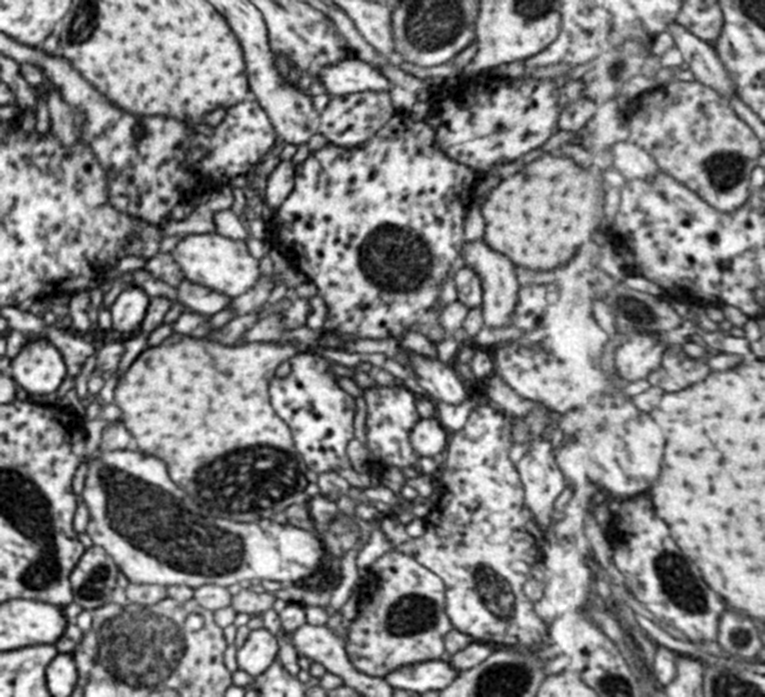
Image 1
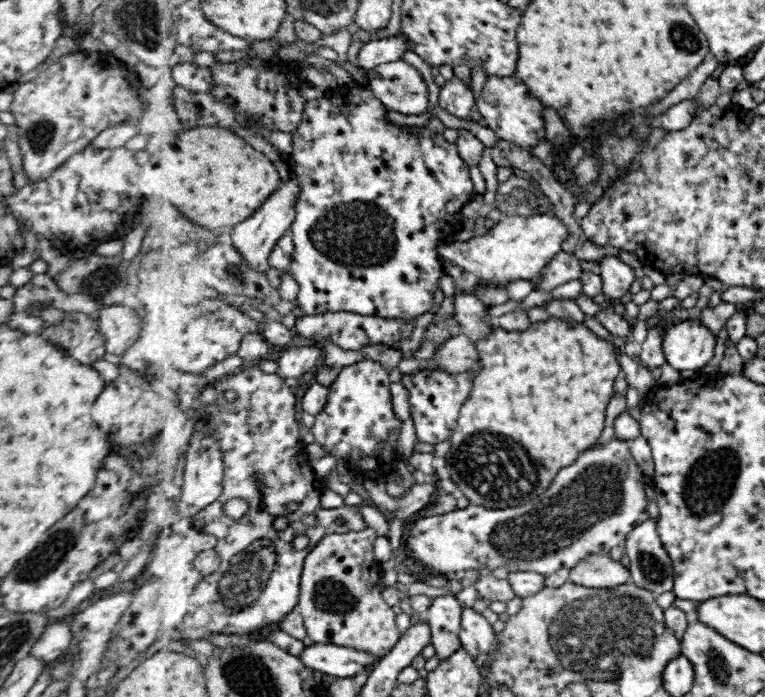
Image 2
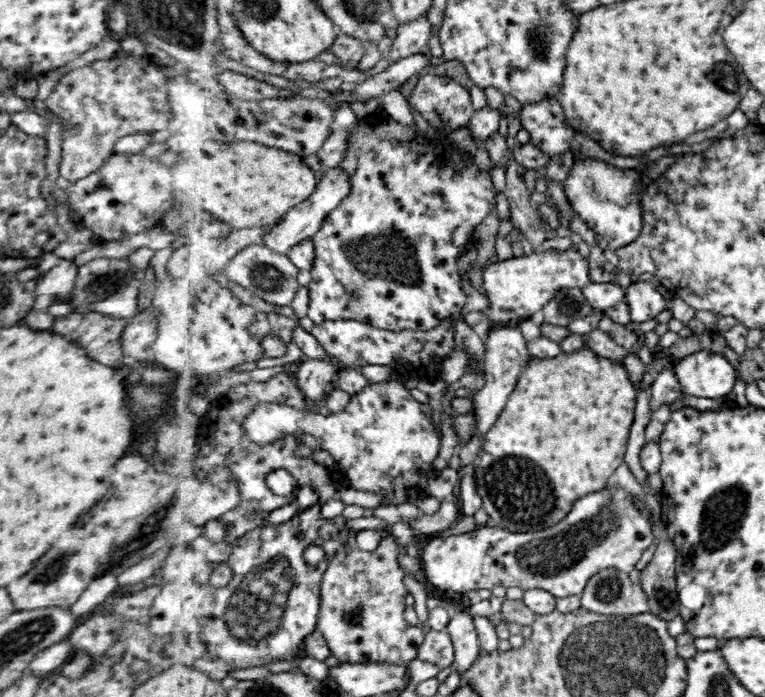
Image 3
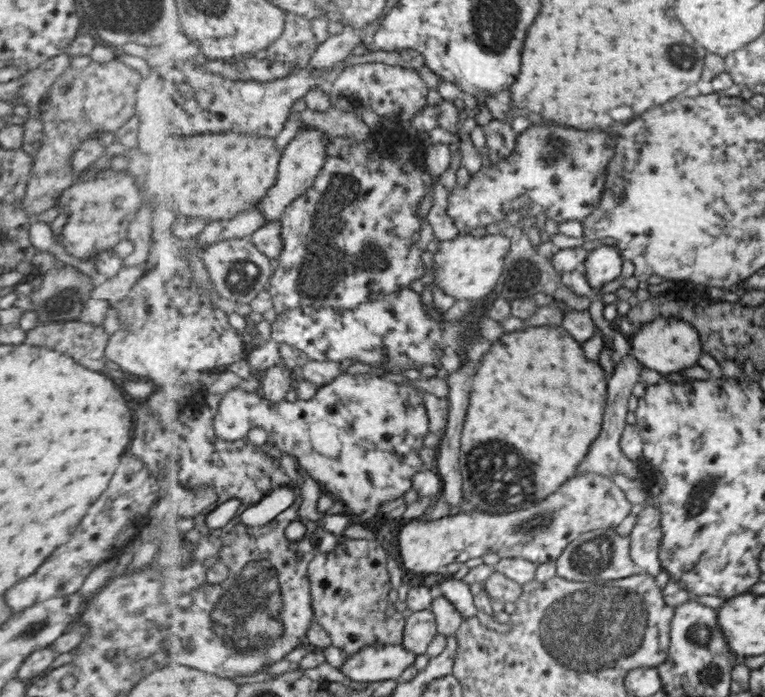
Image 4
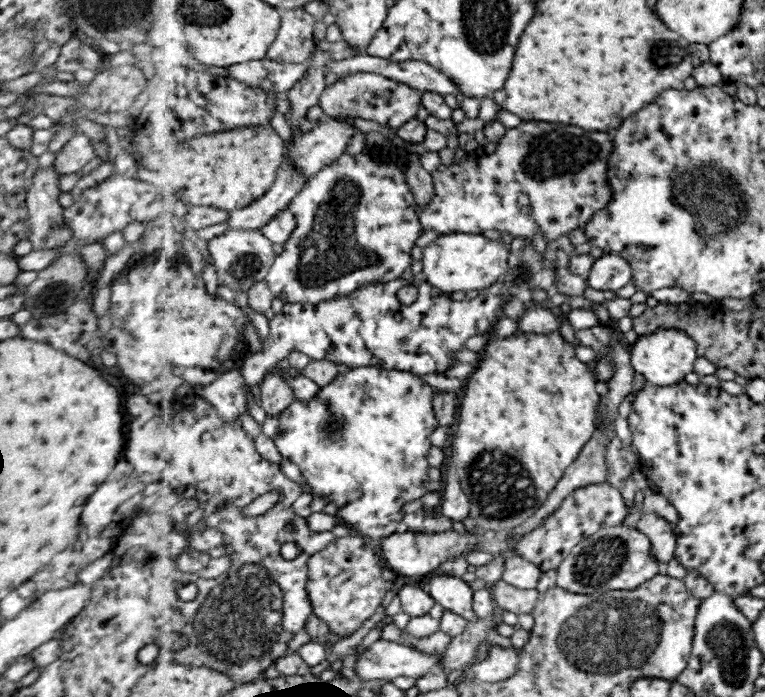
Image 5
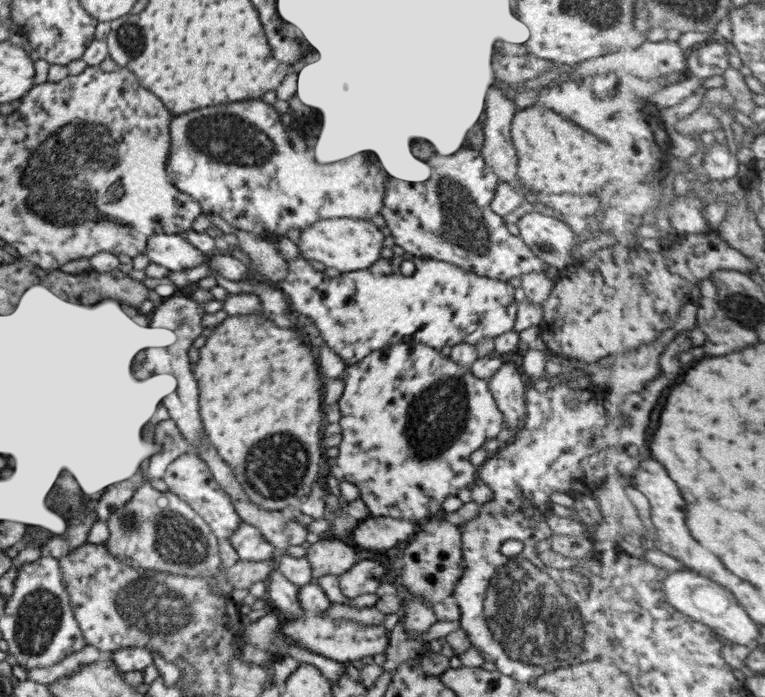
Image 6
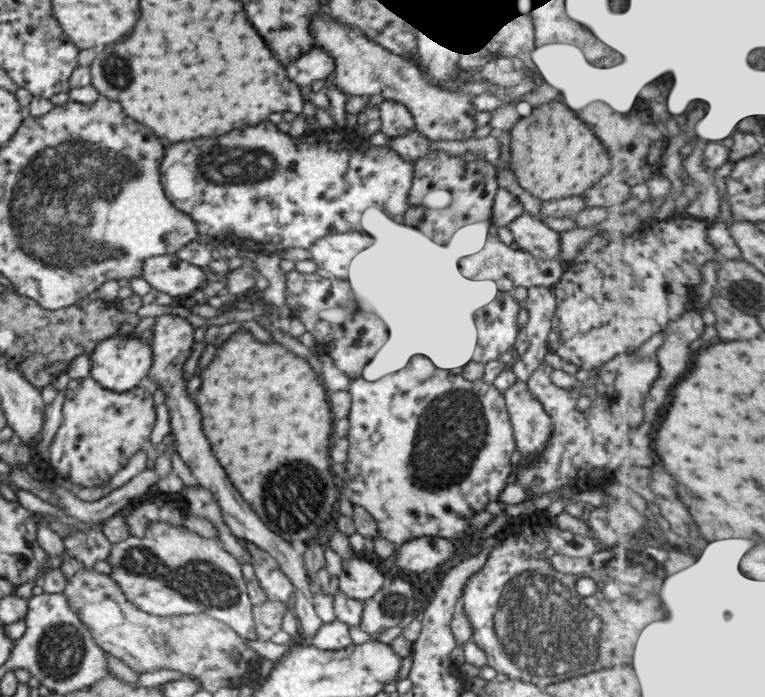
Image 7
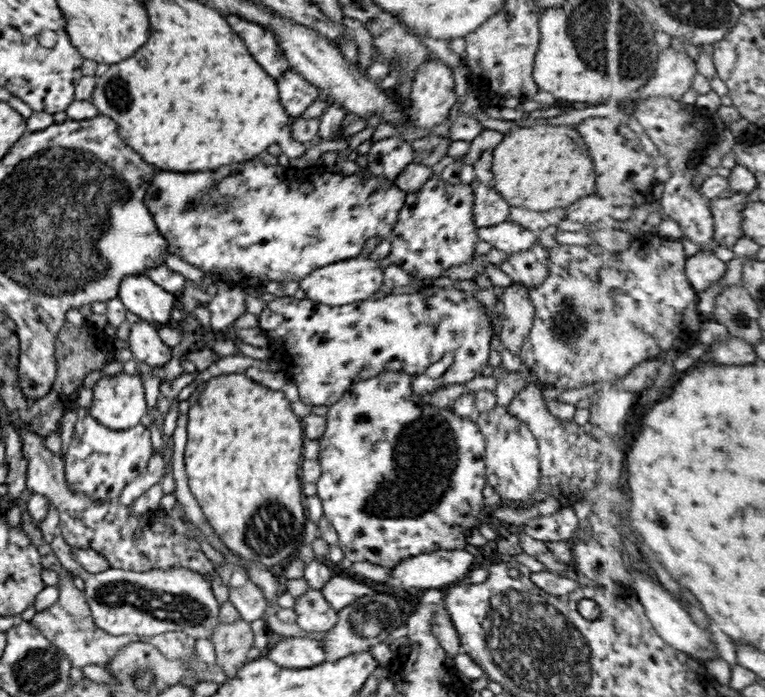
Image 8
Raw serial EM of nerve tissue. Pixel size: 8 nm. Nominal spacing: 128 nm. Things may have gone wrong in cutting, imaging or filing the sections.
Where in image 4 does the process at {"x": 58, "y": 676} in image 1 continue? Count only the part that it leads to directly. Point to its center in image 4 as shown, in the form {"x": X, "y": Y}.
{"x": 643, "y": 683}

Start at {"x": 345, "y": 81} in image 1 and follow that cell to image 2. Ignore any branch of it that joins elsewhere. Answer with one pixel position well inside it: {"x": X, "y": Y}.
{"x": 378, "y": 52}

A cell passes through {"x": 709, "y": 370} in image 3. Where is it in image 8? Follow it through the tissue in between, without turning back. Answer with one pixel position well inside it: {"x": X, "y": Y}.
{"x": 119, "y": 403}

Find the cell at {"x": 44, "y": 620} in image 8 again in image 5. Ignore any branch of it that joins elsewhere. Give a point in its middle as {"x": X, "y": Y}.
{"x": 573, "y": 679}

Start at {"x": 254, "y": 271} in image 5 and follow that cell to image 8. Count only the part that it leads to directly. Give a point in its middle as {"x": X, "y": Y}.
{"x": 507, "y": 236}

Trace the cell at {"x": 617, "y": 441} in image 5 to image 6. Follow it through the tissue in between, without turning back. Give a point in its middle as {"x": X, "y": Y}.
{"x": 168, "y": 445}

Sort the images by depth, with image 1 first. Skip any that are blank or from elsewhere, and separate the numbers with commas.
1, 2, 3, 4, 5, 6, 7, 8

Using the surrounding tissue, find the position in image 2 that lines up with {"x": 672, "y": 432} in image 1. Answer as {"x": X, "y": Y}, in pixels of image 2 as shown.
{"x": 79, "y": 403}

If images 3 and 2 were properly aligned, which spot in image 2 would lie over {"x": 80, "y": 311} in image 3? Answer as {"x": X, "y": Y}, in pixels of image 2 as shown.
{"x": 59, "y": 314}

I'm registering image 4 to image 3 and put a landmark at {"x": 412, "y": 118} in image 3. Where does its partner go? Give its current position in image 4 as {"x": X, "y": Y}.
{"x": 370, "y": 103}

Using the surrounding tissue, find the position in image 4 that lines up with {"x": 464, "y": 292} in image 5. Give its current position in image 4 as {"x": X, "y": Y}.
{"x": 457, "y": 296}

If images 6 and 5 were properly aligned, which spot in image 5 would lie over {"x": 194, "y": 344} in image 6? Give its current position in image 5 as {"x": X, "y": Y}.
{"x": 591, "y": 369}

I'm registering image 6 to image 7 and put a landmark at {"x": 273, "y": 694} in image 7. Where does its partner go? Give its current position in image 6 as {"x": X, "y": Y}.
{"x": 239, "y": 653}

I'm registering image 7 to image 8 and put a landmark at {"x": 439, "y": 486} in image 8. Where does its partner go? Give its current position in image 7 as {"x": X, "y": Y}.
{"x": 463, "y": 462}

